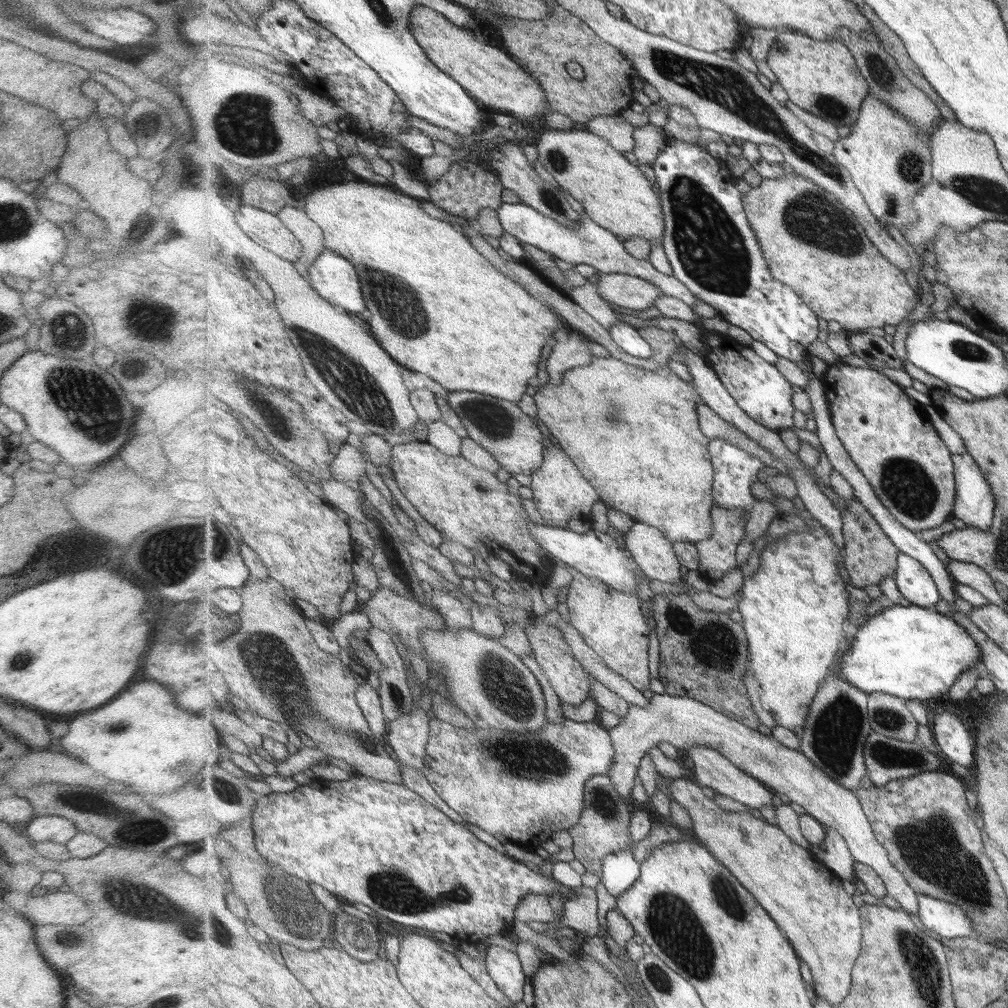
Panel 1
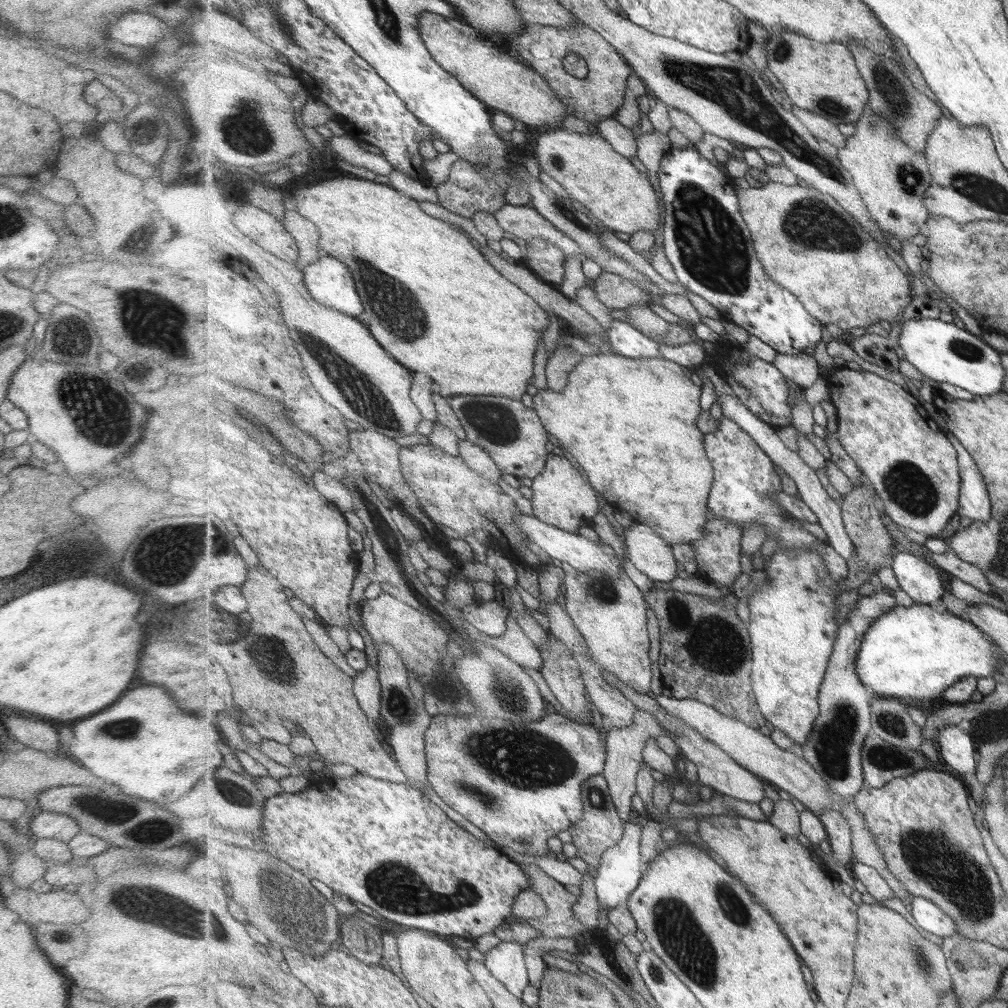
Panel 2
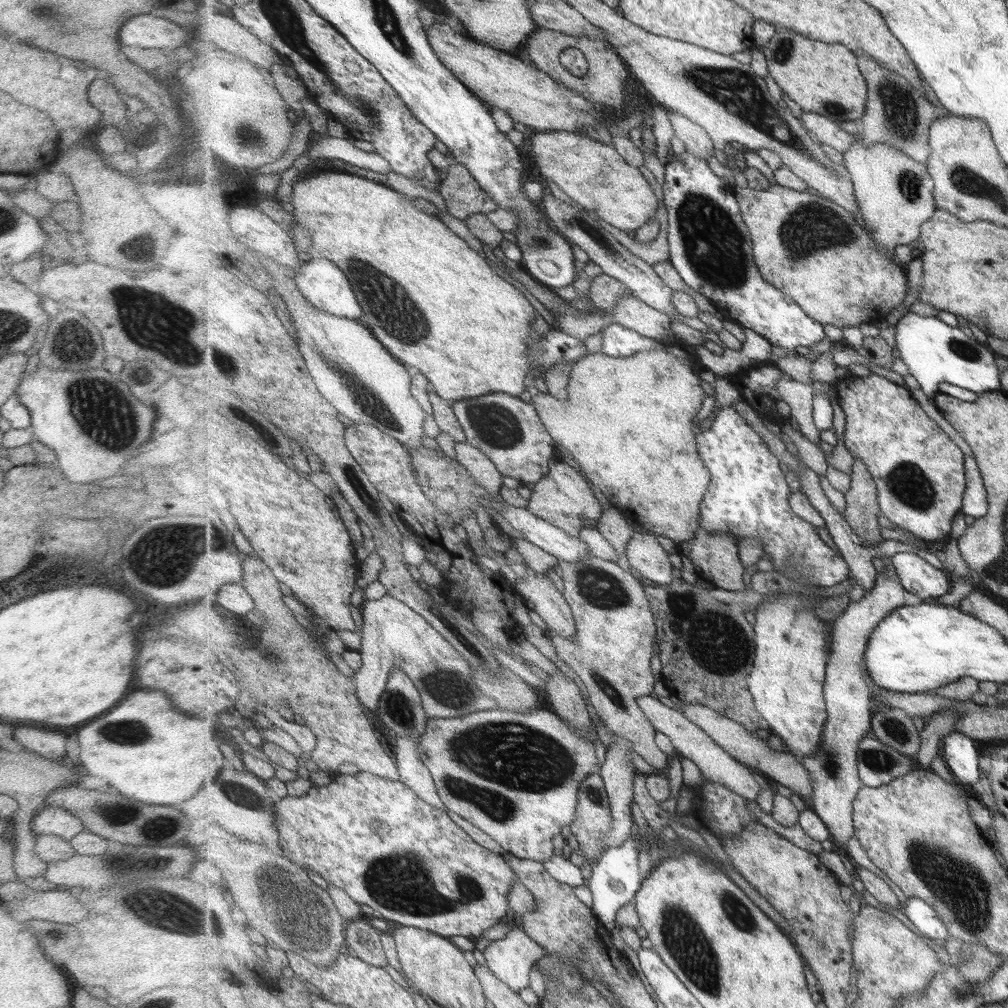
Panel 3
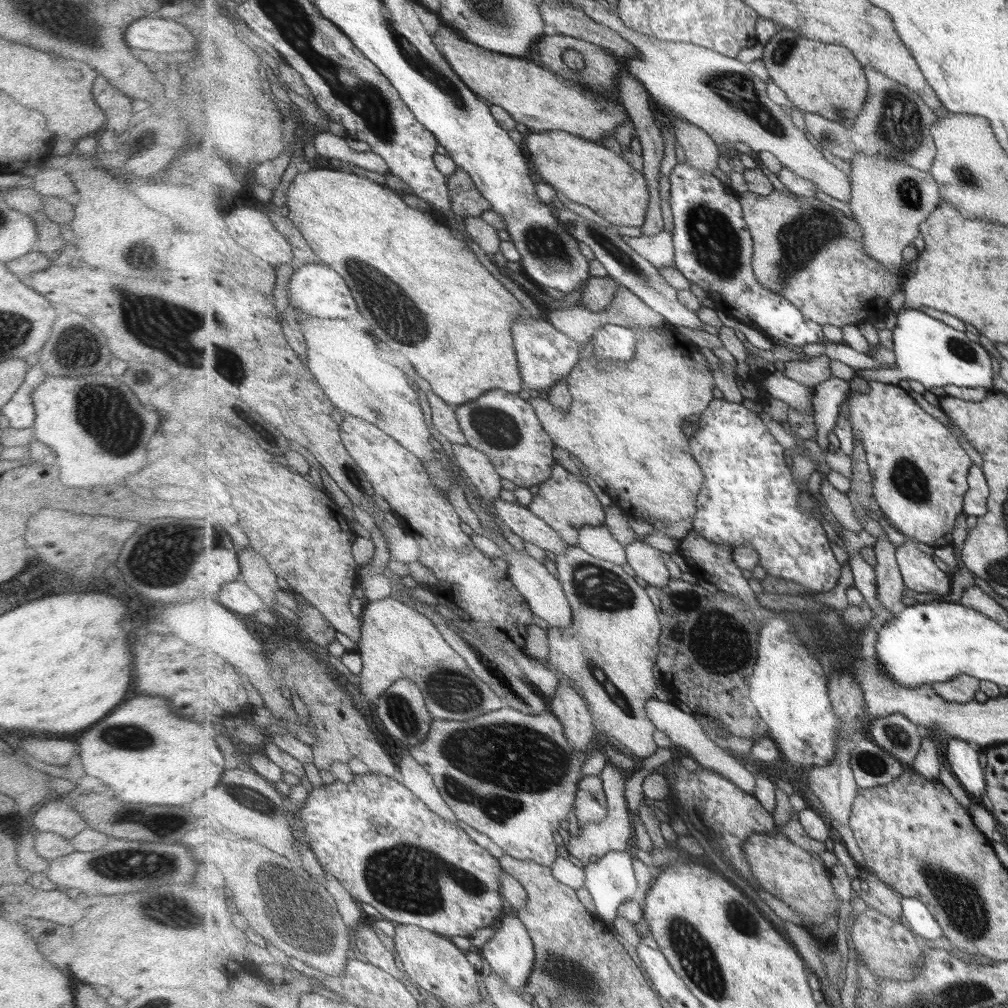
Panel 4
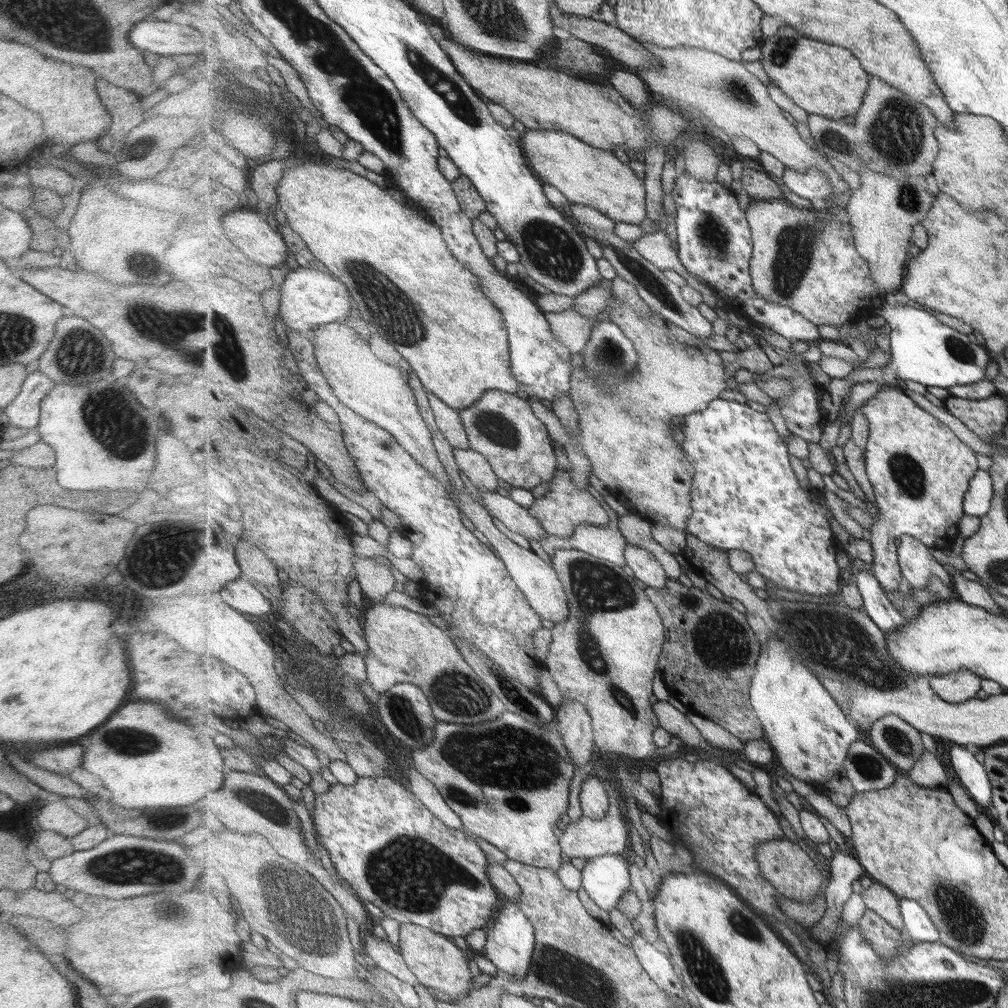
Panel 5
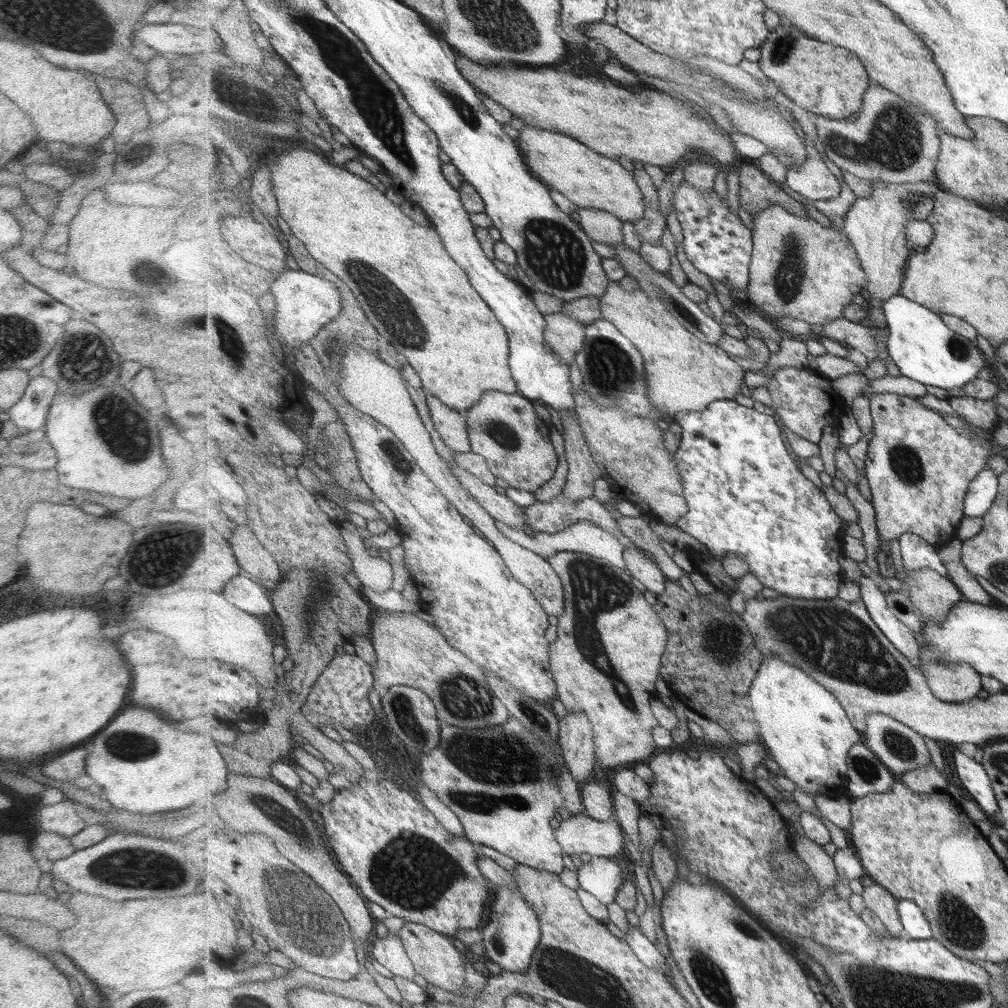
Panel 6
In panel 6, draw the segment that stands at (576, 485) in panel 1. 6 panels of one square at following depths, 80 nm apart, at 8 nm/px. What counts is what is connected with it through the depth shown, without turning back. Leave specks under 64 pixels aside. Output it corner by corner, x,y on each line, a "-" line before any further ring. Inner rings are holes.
562,490
554,499
551,501
541,501
532,504
531,506
524,507
524,511
526,512
528,518
528,524
533,528
535,531
541,532
548,532
557,534
557,532
561,532
570,526
573,526
576,522
582,520
591,521
593,524
599,526
603,530
610,532
611,534
617,535
618,539
626,546
626,548
630,549
639,549
645,552
645,554
649,554
653,560
658,564
657,559
651,555
651,553
647,553
647,550
643,548
638,548
636,543
633,542
624,532
620,529
621,528
621,521
613,519
613,514
609,513
609,510
603,506
602,502
599,502
595,496
590,496
589,498
584,498
580,501
573,502
567,498
567,495

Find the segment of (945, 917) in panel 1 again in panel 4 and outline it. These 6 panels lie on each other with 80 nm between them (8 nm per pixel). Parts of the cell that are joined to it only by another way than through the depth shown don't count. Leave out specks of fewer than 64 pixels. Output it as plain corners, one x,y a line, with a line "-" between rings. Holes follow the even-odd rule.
902,897
903,915
911,924
913,932
920,937
939,942
944,930
930,907
919,898

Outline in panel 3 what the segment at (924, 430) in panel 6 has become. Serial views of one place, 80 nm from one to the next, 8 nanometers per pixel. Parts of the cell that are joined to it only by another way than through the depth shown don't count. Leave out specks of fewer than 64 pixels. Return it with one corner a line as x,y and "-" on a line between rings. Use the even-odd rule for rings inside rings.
871,372
866,377
849,375
838,378
835,387
846,419
844,443
852,452
854,460
860,460
868,466
878,486
878,503
883,515
924,542
945,544
951,534
953,518
963,506
967,486
966,455
939,428
939,424
925,414
913,394
901,385
-
892,557
881,558
887,571
879,574
875,586
859,600
848,606
832,626
832,653
827,665
824,682
824,699
827,707
821,747
815,756
802,757
801,762
811,772
813,782
813,811
827,824
832,834
835,850
846,854
848,842
855,838
854,802
864,786
859,774
859,743
872,730
874,686
868,679
865,651
870,636
879,623
895,609
905,606
905,588
900,582

